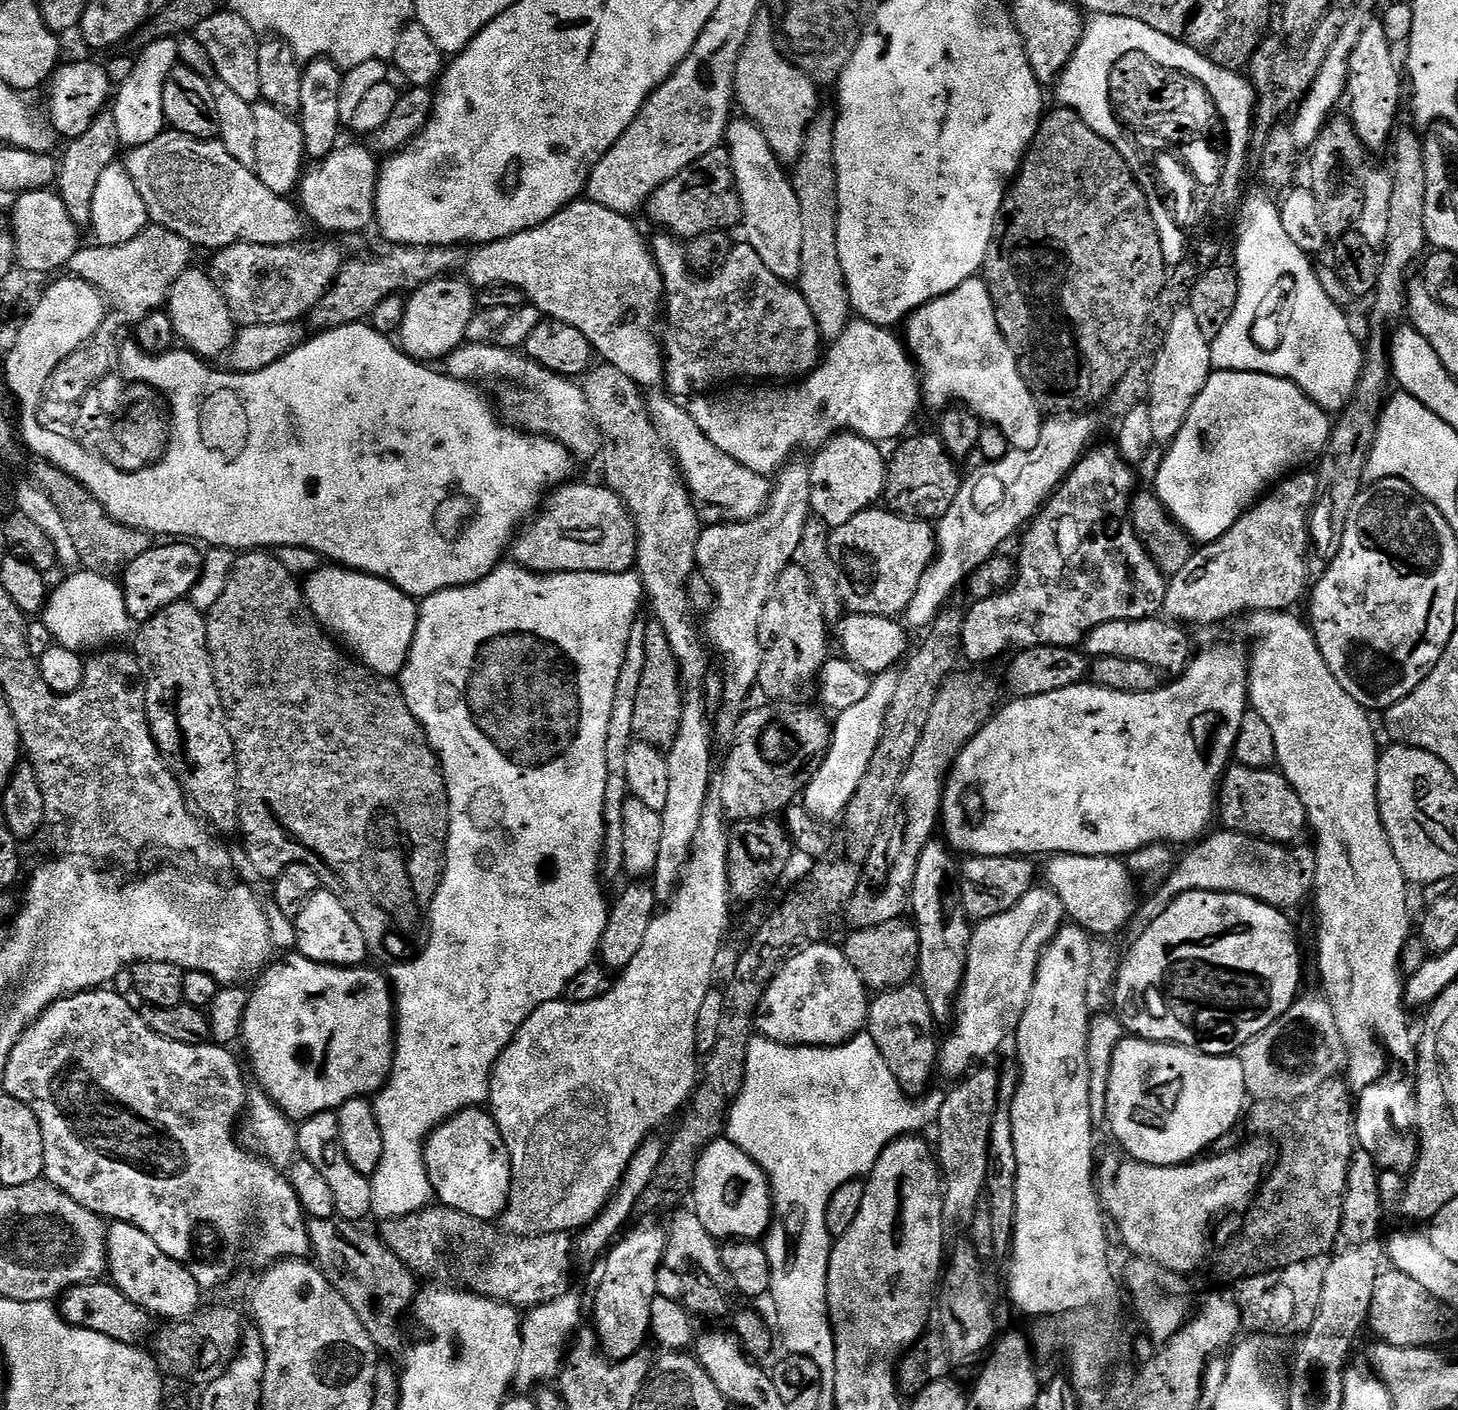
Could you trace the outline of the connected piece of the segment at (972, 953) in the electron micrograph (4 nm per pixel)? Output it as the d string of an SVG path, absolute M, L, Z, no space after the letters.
M1033 886L1005 913L979 921L973 927L964 985L954 1012L956 1036L948 1036L945 1040L943 1037L939 1045L939 1075L963 1077L976 1064L975 1060L987 1061L984 1060L987 1056L1003 1049L1020 1024L1020 1013L1028 1005L1040 955L1065 920L1066 913L1058 894L1047 886Z

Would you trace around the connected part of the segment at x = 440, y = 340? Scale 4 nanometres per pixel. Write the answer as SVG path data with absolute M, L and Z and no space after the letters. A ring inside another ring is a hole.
M437 278L415 289L407 297L404 317L398 331L398 344L417 362L443 361L454 349L465 343L466 326L474 311L473 289L463 279Z

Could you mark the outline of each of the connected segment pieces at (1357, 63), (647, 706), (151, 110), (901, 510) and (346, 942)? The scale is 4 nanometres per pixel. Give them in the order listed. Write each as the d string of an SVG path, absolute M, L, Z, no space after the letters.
M1380 22L1372 23L1365 23L1358 46L1354 46L1354 54L1350 54L1346 89L1346 115L1358 138L1369 150L1380 148L1384 143L1385 147L1393 139L1396 115L1400 112L1400 80L1402 84L1401 69L1400 72L1396 69L1396 60L1392 57L1394 44L1388 40Z
M649 622L642 629L646 662L642 670L642 680L638 686L638 696L634 702L632 735L637 741L657 746L667 746L676 739L680 729L680 710L682 707L682 681L680 667L676 664L674 654L670 650L670 642L666 642L666 634L662 626Z
M175 39L155 40L143 45L140 56L135 57L134 72L126 82L122 82L114 92L114 103L110 111L118 126L118 138L125 149L131 150L146 142L154 142L160 133L165 131L164 107L162 94L166 86L166 78L178 66L176 60L180 56L180 48Z
M939 435L905 437L886 464L883 501L891 510L912 519L939 521L956 500L963 484L957 461L950 457Z
M321 890L304 903L302 910L295 916L296 925L296 947L295 951L304 956L307 960L314 961L315 964L335 964L338 968L355 968L365 963L364 959L369 959L370 953L366 938L362 938L362 930L358 927L358 922L354 922L352 911L334 893Z

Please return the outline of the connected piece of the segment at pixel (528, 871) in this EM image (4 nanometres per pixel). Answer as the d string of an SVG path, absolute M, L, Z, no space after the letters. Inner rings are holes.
M504 562L493 568L488 576L475 580L472 584L463 584L460 588L443 588L441 592L435 592L432 596L425 596L418 604L418 626L414 634L412 649L408 651L408 661L404 663L398 683L401 692L406 698L406 706L418 718L418 722L424 727L424 733L428 735L428 743L436 751L440 758L440 767L444 770L444 780L448 784L448 848L444 851L444 875L440 877L440 885L436 888L436 897L432 900L430 909L430 931L426 936L426 943L419 954L396 962L390 971L390 987L394 993L394 1051L392 1053L392 1075L384 1083L383 1088L374 1096L374 1107L378 1126L382 1130L382 1162L378 1170L370 1177L372 1182L372 1211L383 1219L395 1219L397 1216L408 1216L412 1212L421 1210L431 1201L433 1188L428 1180L427 1170L424 1167L424 1146L431 1132L437 1125L442 1124L447 1118L456 1112L469 1106L480 1106L488 1098L488 1082L492 1078L492 1068L500 1056L501 1050L512 1041L516 1031L526 1022L526 1018L538 1006L542 1006L551 1000L561 999L565 995L570 981L578 970L582 970L586 964L591 964L597 959L600 939L606 930L608 921L609 901L604 901L604 892L600 889L602 872L602 849L604 846L604 815L602 814L602 798L606 798L606 730L610 726L610 710L614 704L616 683L618 674L624 661L624 651L628 649L628 638L633 633L632 622L636 618L636 611L642 608L642 597L644 586L640 583L640 577L635 571L619 572L619 574L606 574L605 572L534 572L531 568L522 568L515 562Z

